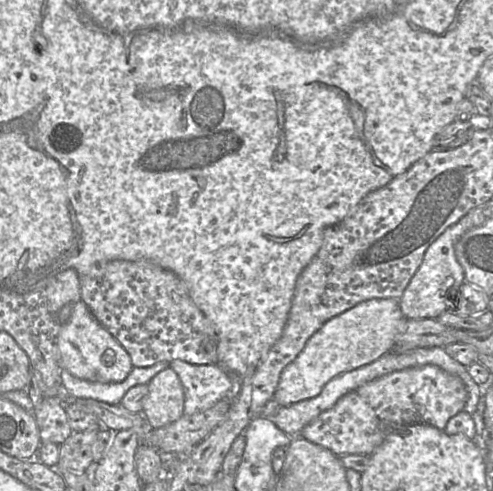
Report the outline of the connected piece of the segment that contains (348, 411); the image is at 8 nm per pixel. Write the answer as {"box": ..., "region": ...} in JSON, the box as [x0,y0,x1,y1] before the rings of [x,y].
{"box":[301,365,468,456],"region":[[[434,365],[414,366],[386,374],[344,395],[332,408],[321,413],[304,427],[301,436],[306,440],[330,450],[337,456],[360,454],[370,456],[392,432],[414,425],[430,425],[445,430],[448,421],[465,411],[468,393],[457,375],[448,373]]]}

